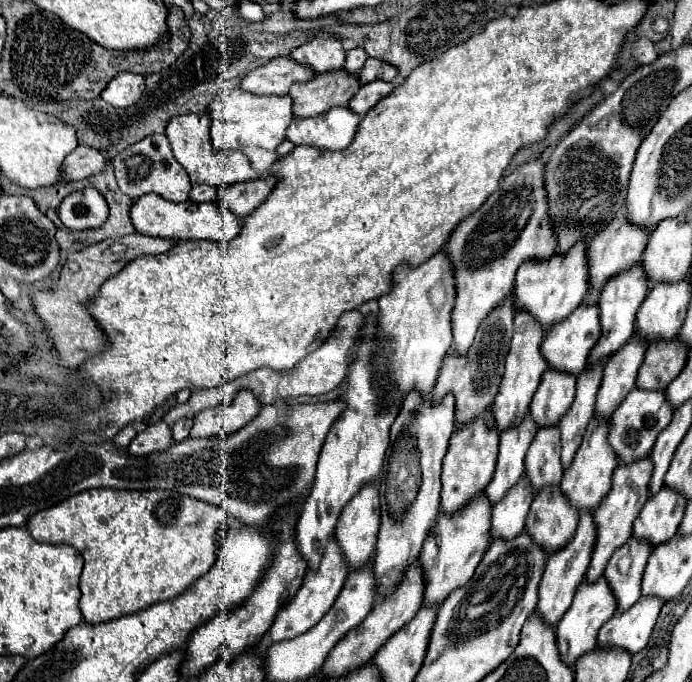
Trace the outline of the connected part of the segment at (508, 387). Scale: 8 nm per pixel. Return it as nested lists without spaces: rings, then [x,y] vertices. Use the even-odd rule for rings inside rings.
[[[525,314],[515,316],[515,334],[513,334],[511,348],[509,348],[509,354],[505,360],[505,374],[501,378],[499,392],[493,402],[493,418],[495,418],[497,432],[505,432],[509,428],[515,428],[517,426],[517,412],[519,412],[519,422],[523,422],[523,418],[529,412],[531,398],[533,398],[535,390],[539,388],[543,372],[547,370],[547,362],[539,354],[539,346],[543,342],[543,336],[545,336],[545,332],[539,328],[539,324],[531,316],[525,316]]]

